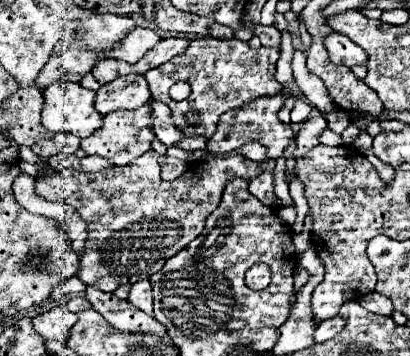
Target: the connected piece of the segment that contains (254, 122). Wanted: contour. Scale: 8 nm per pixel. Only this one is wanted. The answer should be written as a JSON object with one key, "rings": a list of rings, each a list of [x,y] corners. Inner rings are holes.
{"rings":[[[281,93],[281,97],[265,97],[265,99],[253,101],[251,105],[247,105],[247,109],[239,109],[235,113],[225,113],[219,119],[215,137],[211,137],[211,141],[207,143],[207,149],[211,153],[219,155],[219,153],[229,153],[233,149],[239,149],[245,143],[257,141],[257,143],[261,143],[261,145],[267,147],[269,159],[279,159],[281,153],[285,151],[285,147],[289,145],[289,141],[295,137],[291,125],[285,125],[285,123],[281,123],[277,119],[277,111],[283,107],[283,103],[285,103],[287,97],[289,97],[289,93]]]}

